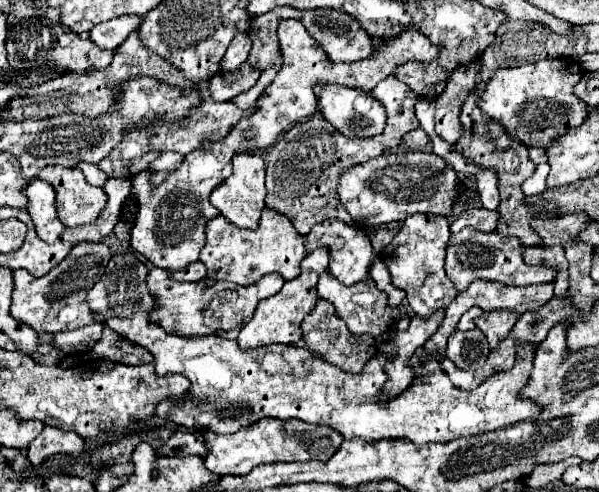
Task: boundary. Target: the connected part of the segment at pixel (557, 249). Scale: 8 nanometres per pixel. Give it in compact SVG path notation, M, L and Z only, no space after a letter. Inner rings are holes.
M530 246L524 250L524 262L554 268L554 272L556 272L554 294L564 296L568 292L568 260L566 260L562 246L550 246L550 248Z

